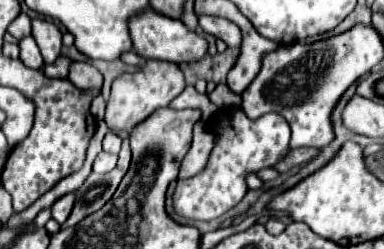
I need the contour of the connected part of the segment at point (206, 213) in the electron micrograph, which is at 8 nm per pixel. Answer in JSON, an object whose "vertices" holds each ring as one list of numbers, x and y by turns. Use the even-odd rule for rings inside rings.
{"vertices":[[230,108,222,114,212,116,206,122,208,130,214,134,214,150,210,154,210,164,202,174,188,180,178,180,172,194,174,212,188,220,214,220,224,212,234,208,248,192,246,176,256,174,262,168,274,168,290,152,290,126,278,114,266,114,258,120,248,120,242,108]]}

